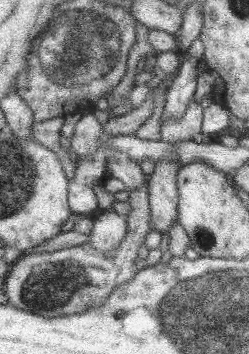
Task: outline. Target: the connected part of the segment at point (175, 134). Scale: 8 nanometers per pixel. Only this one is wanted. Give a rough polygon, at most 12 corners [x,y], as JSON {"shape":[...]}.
{"shape":[[192,101],[182,119],[163,122],[162,139],[169,143],[204,134],[205,110]]}

